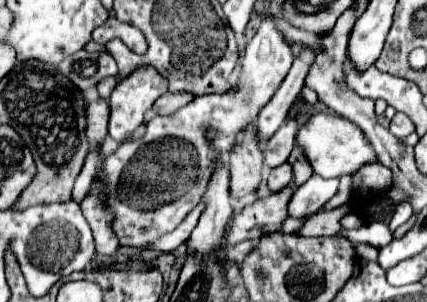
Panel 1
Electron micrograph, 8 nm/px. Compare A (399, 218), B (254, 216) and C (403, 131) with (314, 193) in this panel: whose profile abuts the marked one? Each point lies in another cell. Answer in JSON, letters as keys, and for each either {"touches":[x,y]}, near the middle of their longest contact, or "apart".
{"A":"apart","B":{"touches":[288,201]},"C":"apart"}

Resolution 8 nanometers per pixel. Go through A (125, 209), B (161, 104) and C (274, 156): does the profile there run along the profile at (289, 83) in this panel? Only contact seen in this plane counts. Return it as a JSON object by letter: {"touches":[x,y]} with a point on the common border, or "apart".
{"A":{"touches":[277,87]},"B":"apart","C":{"touches":[279,127]}}

